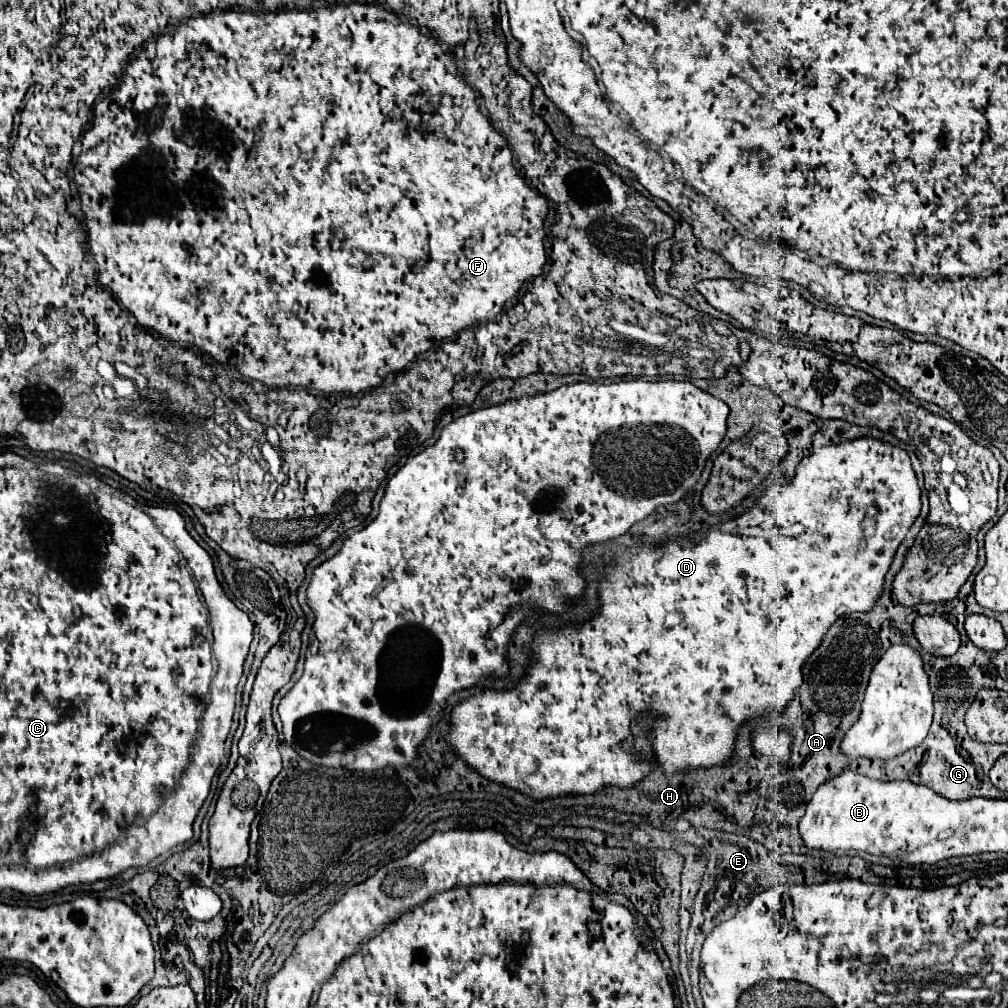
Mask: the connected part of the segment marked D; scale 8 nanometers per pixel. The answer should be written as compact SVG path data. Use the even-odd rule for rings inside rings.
M858 438L858 440L842 442L842 444L838 444L838 446L818 448L818 450L814 450L814 454L812 454L810 458L804 458L804 462L798 464L798 470L796 470L796 476L794 476L792 482L788 482L788 484L784 484L784 486L770 486L770 488L766 490L766 494L756 502L756 506L754 506L752 510L744 512L742 516L738 516L738 518L734 518L734 520L728 520L728 522L718 524L718 526L712 526L712 528L703 528L700 532L691 534L690 536L678 537L674 540L667 541L664 548L656 548L656 550L652 550L652 548L630 548L630 550L616 548L614 566L612 566L612 568L604 568L606 580L602 580L602 582L600 582L600 588L598 588L598 590L600 590L600 614L598 614L596 618L592 618L588 624L582 624L580 628L540 630L540 632L536 634L534 644L532 644L532 650L534 650L534 654L536 654L536 662L534 662L534 666L528 670L528 676L526 676L514 690L510 690L510 692L492 692L492 690L488 690L488 692L484 692L484 694L476 694L476 696L472 696L472 698L456 704L454 710L452 710L452 730L450 730L450 734L448 734L448 742L452 744L452 748L456 750L456 754L462 756L462 758L464 758L472 768L476 768L484 778L494 780L494 782L500 782L500 784L504 784L504 786L508 786L508 788L514 788L514 790L518 790L518 792L522 792L522 794L526 794L526 796L530 796L530 798L534 798L534 800L544 800L544 798L550 798L550 796L554 798L554 796L562 796L562 794L594 794L594 792L598 792L598 790L604 788L604 786L630 788L630 786L634 786L640 778L644 778L644 776L648 774L648 766L636 762L636 758L634 758L634 754L632 754L634 748L632 748L632 734L630 734L630 720L632 720L634 716L642 714L642 712L650 712L650 714L660 714L660 716L662 716L660 720L654 722L654 730L652 730L652 734L650 734L650 740L652 740L652 744L654 744L656 758L658 758L658 762L664 766L666 772L676 772L676 770L684 770L684 768L710 768L710 766L722 764L722 762L728 760L728 756L730 756L730 752L732 752L732 748L734 748L736 728L738 728L742 722L746 722L746 720L752 718L752 716L766 714L768 710L782 712L782 710L786 708L788 700L792 698L792 692L802 684L802 664L806 662L806 658L810 656L810 652L814 652L814 650L818 648L818 642L822 640L822 634L836 622L836 618L842 616L842 612L844 612L844 614L856 612L856 610L862 612L862 610L870 610L870 608L874 606L876 598L878 598L880 592L882 592L884 574L888 572L888 568L890 568L890 564L892 564L894 552L896 552L896 548L900 546L900 542L904 540L904 534L906 534L906 532L910 530L910 526L914 524L918 512L920 512L920 488L918 488L918 480L916 480L916 474L914 474L914 470L912 470L912 462L910 462L910 456L908 456L906 450L902 450L902 448L898 448L898 446L892 446L892 444L888 444L888 442L876 440L876 438ZM752 612L756 612L756 618L760 618L760 616L758 616L760 612L776 612L776 630L774 630L774 620L772 620L772 624L766 620L766 626L764 626L764 630L762 630L760 622L758 622L758 620L756 620L756 622L752 620L752 618L754 618Z

